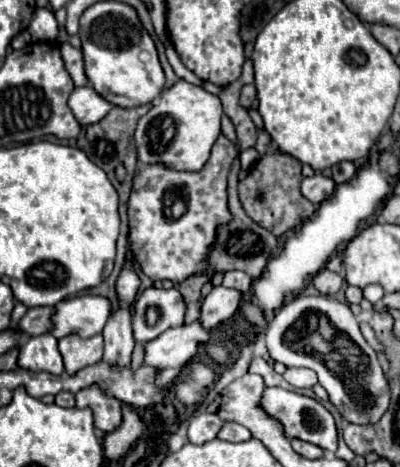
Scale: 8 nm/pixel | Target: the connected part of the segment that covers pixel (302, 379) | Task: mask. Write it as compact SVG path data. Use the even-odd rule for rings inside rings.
M287 368L287 372L283 376L295 388L313 388L319 382L315 372L311 372L309 368Z

